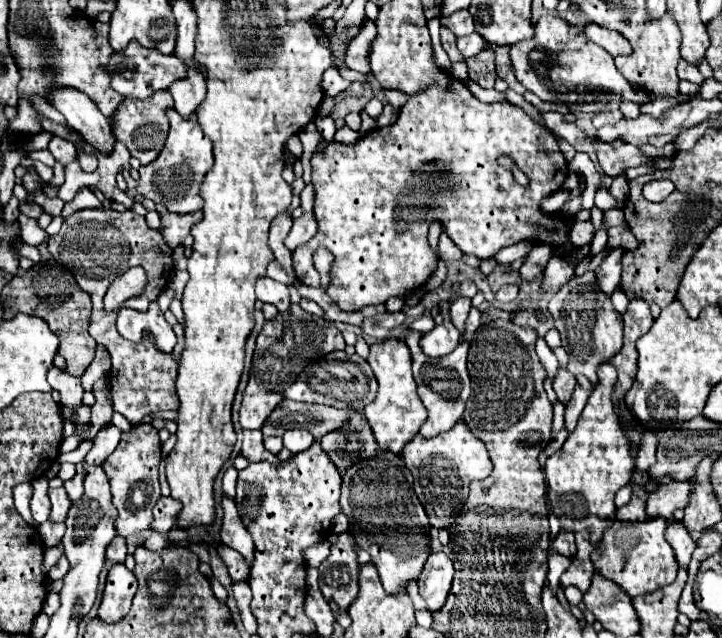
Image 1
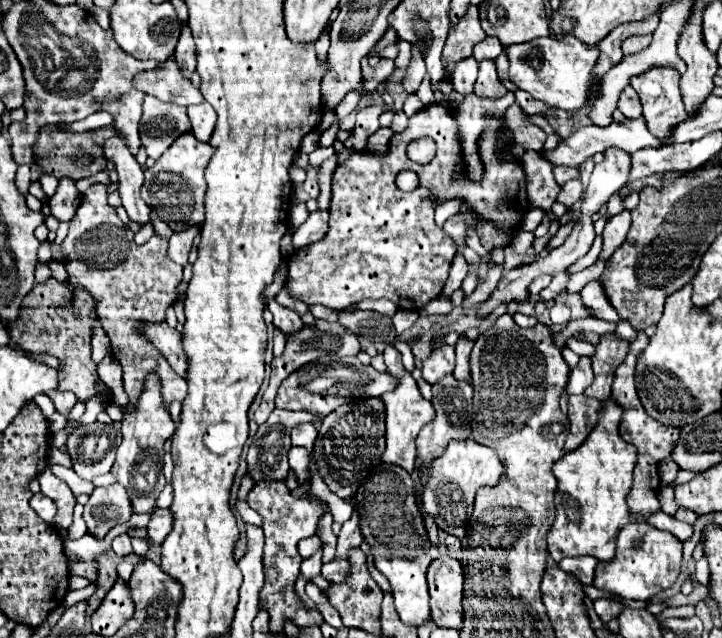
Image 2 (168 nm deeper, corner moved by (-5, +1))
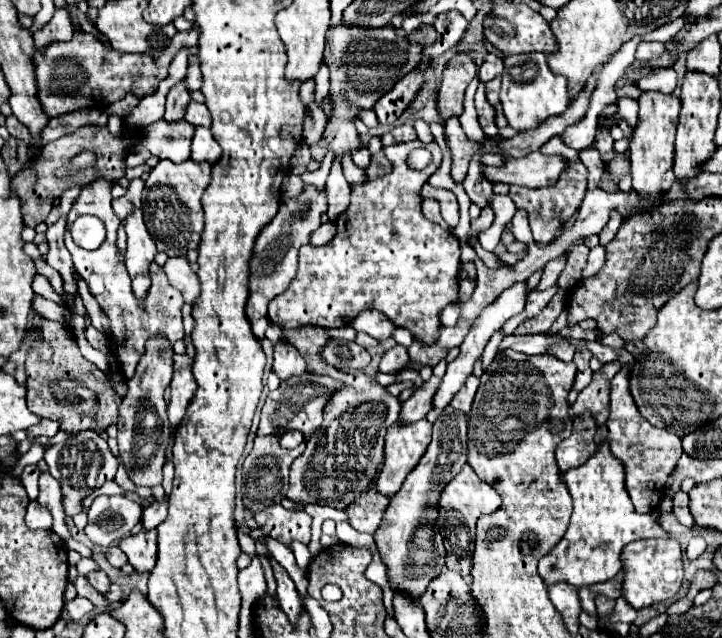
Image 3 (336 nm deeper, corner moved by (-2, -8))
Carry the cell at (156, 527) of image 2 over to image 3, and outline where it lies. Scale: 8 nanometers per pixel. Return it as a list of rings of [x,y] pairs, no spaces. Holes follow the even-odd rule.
[[[141,531],[125,537],[119,547],[137,573],[149,573],[157,561],[157,531]]]

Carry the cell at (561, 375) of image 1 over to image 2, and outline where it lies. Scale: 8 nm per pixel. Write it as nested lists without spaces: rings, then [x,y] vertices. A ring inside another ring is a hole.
[[[568,396],[568,420],[570,420],[570,434],[566,438],[564,448],[574,450],[584,442],[588,432],[594,428],[598,420],[600,402],[588,396]]]

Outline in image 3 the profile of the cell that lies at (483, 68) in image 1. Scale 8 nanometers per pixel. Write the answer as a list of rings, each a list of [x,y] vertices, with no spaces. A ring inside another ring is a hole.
[[[481,83],[477,93],[475,93],[475,107],[477,107],[477,119],[481,123],[481,129],[485,131],[485,137],[495,137],[497,135],[497,125],[495,125],[495,109],[489,105],[485,99],[485,85]]]

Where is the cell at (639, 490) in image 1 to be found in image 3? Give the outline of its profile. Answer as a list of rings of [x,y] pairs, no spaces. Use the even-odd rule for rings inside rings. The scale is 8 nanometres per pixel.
[[[621,369],[611,383],[611,413],[601,437],[597,431],[597,441],[607,441],[611,453],[623,463],[625,487],[635,505],[635,511],[639,513],[653,511],[655,505],[659,503],[659,495],[667,483],[667,477],[669,473],[673,473],[683,449],[681,449],[681,439],[677,435],[669,435],[667,431],[661,431],[651,423],[645,423],[645,419],[637,415],[637,405],[633,403],[629,393],[627,369]]]

